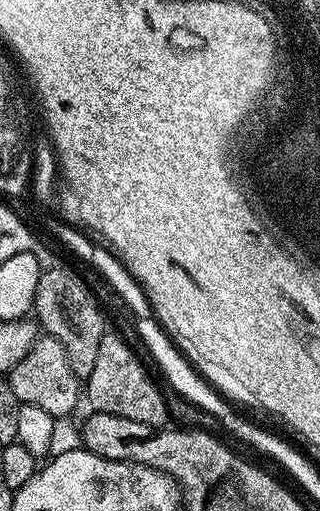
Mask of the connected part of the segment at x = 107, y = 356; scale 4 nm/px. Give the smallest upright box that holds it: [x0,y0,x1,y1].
[85,330,169,428]

